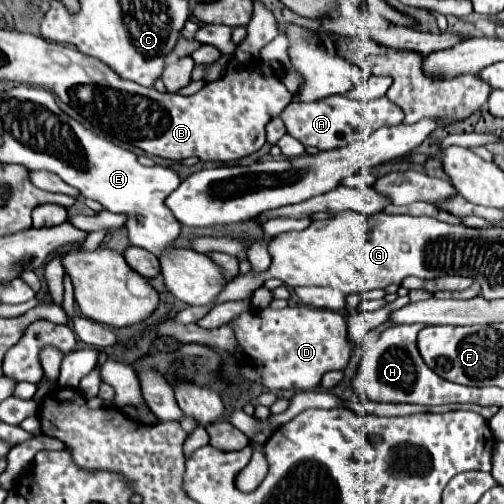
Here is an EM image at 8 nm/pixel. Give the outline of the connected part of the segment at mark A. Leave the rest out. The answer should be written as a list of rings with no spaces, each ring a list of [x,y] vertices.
[[[328,96],[318,102],[310,102],[310,104],[290,102],[290,106],[280,114],[280,118],[286,124],[288,134],[294,136],[300,144],[314,146],[318,150],[334,150],[334,148],[348,146],[356,140],[364,140],[382,126],[402,124],[404,112],[388,98],[360,102],[360,100],[354,100],[348,96]]]

